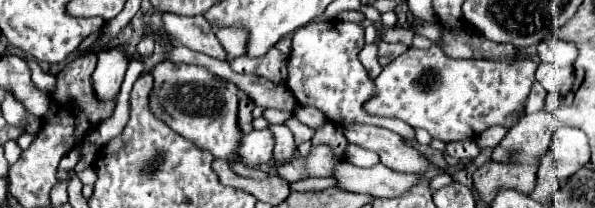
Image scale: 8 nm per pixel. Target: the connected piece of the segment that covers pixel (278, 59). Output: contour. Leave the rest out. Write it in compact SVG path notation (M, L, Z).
M270 48L264 56L258 56L258 58L238 56L238 58L230 60L230 66L234 72L256 74L256 76L268 78L276 84L286 82L286 64L288 64L288 58L282 52L278 52L276 48Z

